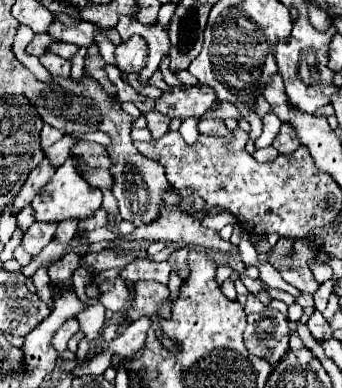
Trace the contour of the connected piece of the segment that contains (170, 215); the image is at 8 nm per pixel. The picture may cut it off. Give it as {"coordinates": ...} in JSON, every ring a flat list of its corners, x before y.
{"coordinates":[[171,187,169,195,163,197,163,205,161,205,161,209,159,209,159,217,157,217,155,221,151,221,149,225,135,229,131,235,127,235,127,237,123,237,123,239,127,239,127,241,131,241,131,239,147,239,147,241,165,241,165,243,181,241,181,243,185,243,185,245,207,247,207,249,213,249,213,251,223,251,223,253,227,253,227,255,237,255,237,251,239,251,239,249,233,247,229,241,223,241,217,231,203,227,201,221,199,221,193,213,183,211,183,207,181,207,181,197,179,197,179,191,177,191,175,187]]}

